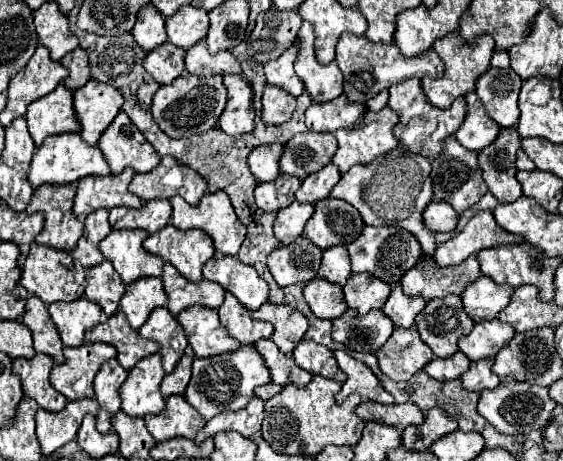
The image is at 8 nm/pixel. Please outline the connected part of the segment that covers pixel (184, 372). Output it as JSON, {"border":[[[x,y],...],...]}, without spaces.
{"border":[[[191,346],[185,348],[183,352],[183,358],[179,360],[179,364],[175,366],[175,370],[171,374],[167,374],[161,382],[161,394],[163,398],[169,398],[171,394],[183,394],[187,384],[189,384],[189,378],[191,378],[191,362],[193,362],[193,350]]]}

